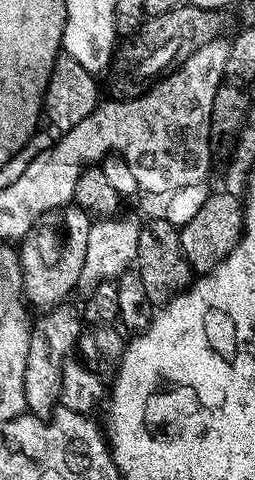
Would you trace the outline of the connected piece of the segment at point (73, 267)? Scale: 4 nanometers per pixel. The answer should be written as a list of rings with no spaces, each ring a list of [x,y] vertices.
[[[68,206],[47,212],[23,237],[18,245],[19,261],[23,270],[23,294],[32,309],[50,310],[59,307],[68,299],[74,288],[80,287],[81,270],[85,266],[85,249],[89,247],[89,230],[93,223],[92,217],[84,208]]]

